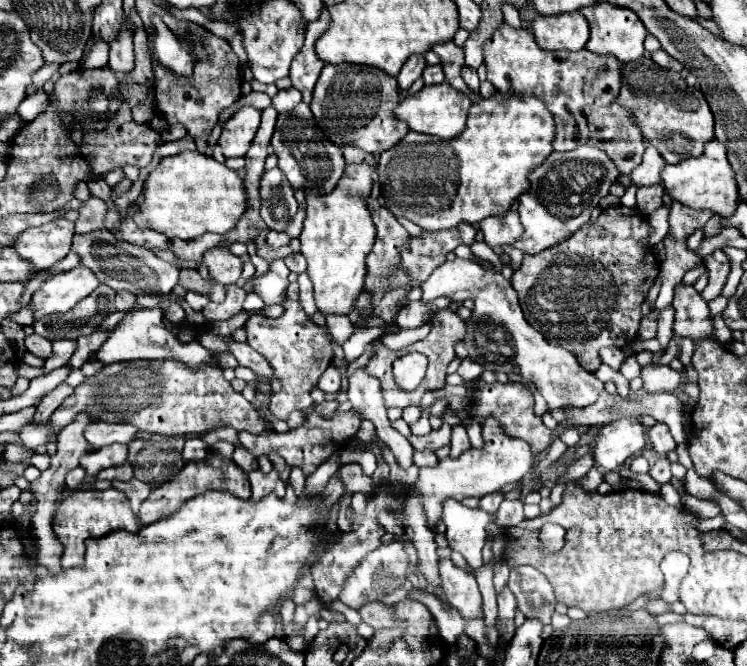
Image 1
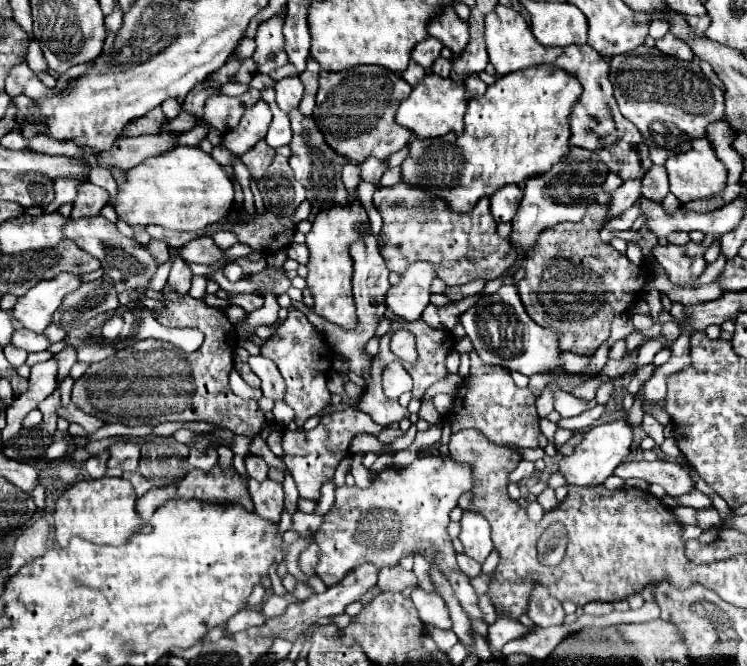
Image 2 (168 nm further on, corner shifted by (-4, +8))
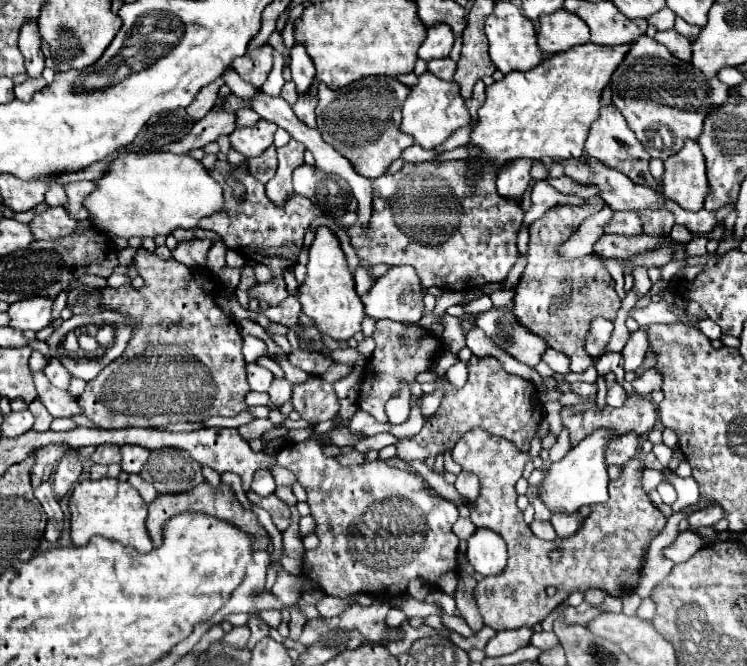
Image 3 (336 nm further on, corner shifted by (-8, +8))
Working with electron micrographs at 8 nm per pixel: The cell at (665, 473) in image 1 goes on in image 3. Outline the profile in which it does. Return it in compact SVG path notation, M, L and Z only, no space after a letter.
M661 482L657 487L657 491L665 504L671 506L675 502L677 495L671 484Z

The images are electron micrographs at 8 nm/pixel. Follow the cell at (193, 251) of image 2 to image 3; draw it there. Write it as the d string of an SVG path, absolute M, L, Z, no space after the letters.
M191 240L191 242L179 242L179 246L173 250L173 258L189 268L203 268L207 260L207 252L211 248L211 240Z

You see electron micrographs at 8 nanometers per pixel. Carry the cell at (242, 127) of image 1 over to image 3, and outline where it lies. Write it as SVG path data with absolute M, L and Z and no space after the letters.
M259 120L257 124L249 128L239 128L235 130L231 138L231 146L241 152L245 158L259 156L265 148L273 144L273 134L277 130L277 124L271 124L267 120Z

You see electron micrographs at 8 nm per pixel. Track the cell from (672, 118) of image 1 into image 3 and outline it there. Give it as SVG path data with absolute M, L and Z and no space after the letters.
M641 36L611 76L613 104L625 116L651 158L667 160L683 148L685 140L697 140L705 116L727 102L729 88L717 76L703 76L691 62L677 60L665 46Z

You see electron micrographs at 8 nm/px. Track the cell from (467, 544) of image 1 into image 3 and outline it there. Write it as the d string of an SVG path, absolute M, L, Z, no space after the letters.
M477 528L467 540L467 560L483 576L499 574L507 564L507 548L503 538L489 528Z

